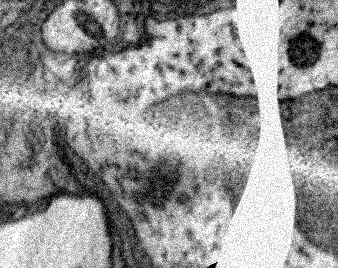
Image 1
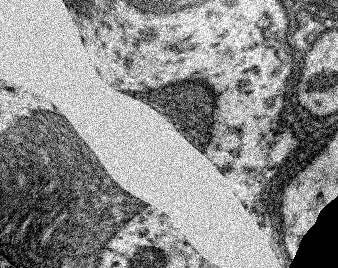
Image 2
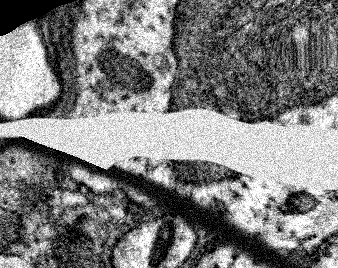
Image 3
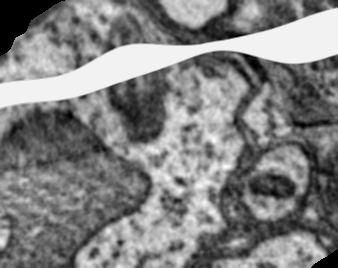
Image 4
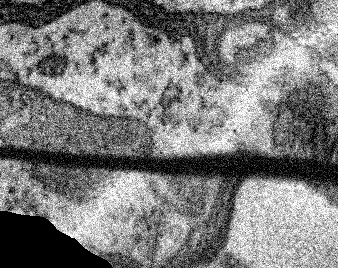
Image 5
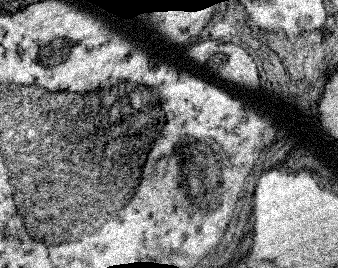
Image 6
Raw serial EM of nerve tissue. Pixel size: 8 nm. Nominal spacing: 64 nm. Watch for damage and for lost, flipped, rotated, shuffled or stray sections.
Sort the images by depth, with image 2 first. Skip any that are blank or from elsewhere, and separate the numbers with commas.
2, 1, 3, 6, 4, 5

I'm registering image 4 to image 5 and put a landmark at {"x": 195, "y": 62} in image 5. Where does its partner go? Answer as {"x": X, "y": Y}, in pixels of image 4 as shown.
{"x": 212, "y": 208}

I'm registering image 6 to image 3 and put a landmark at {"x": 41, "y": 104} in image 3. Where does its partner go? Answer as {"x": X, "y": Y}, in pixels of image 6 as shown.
{"x": 279, "y": 181}

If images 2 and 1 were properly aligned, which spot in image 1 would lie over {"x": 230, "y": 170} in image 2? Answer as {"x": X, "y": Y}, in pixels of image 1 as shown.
{"x": 196, "y": 52}

